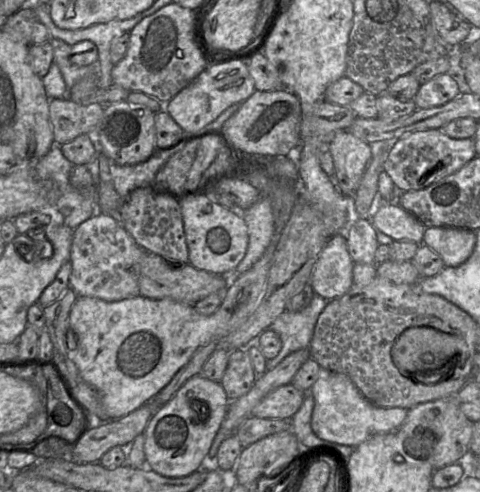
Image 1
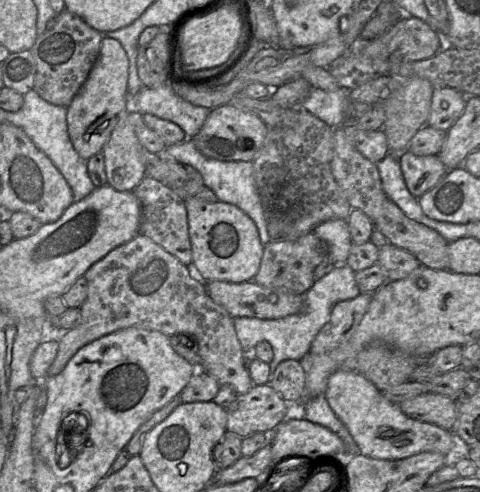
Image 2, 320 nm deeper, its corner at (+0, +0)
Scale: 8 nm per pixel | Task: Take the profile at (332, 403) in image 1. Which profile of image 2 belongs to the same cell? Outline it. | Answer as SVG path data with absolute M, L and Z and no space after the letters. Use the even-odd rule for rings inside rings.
M337 370L328 379L328 384L327 388L325 391L325 397L330 405L330 407L333 409L337 417L343 422L343 424L347 427L349 430L351 436L353 437L354 441L357 444L357 452L371 457L375 459L383 459L383 460L400 460L403 458L407 458L409 456L421 453L421 452L439 452L444 454L445 456L448 457L448 462L449 460L455 460L459 458L461 455L464 455L464 450L458 443L457 439L455 438L454 434L452 431L448 431L443 429L442 427L439 427L435 424L427 423L427 422L422 422L413 418L410 418L407 416L403 411L401 410L399 404L393 403L390 400L388 400L383 392L381 392L370 380L365 378L362 374L353 371L353 370Z

